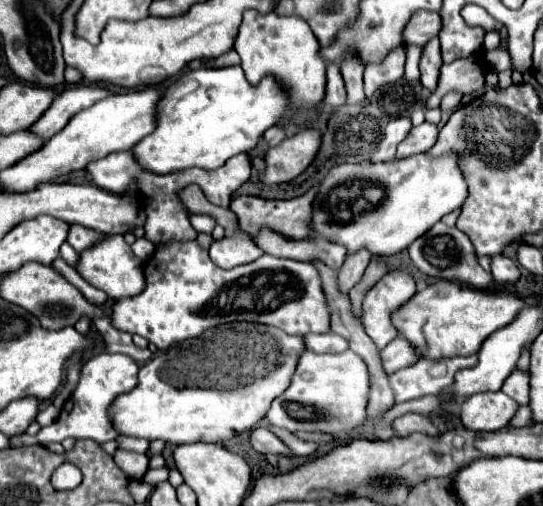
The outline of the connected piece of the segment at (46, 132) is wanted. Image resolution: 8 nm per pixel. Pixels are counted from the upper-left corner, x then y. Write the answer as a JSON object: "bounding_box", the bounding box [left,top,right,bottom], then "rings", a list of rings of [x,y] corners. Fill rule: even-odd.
{"bounding_box":[29,86,109,140],"rings":[[[67,86],[59,92],[53,104],[45,110],[45,114],[29,128],[29,132],[37,134],[41,140],[49,140],[53,134],[65,128],[71,116],[81,112],[83,108],[93,106],[97,100],[109,96],[109,90],[95,88],[95,86]]]}

